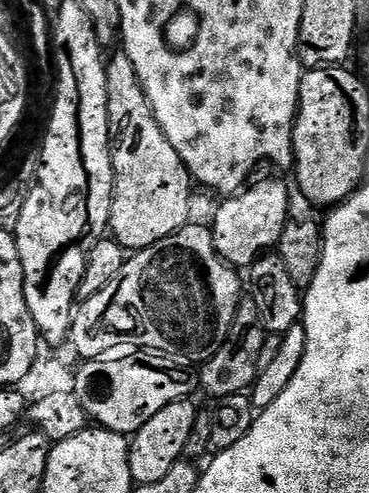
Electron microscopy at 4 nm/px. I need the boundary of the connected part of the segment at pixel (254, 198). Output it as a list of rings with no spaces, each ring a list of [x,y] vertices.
[[[256,181],[236,195],[222,200],[225,202],[218,207],[211,222],[217,253],[234,267],[248,267],[266,251],[272,250],[291,217],[288,187],[281,181]]]

